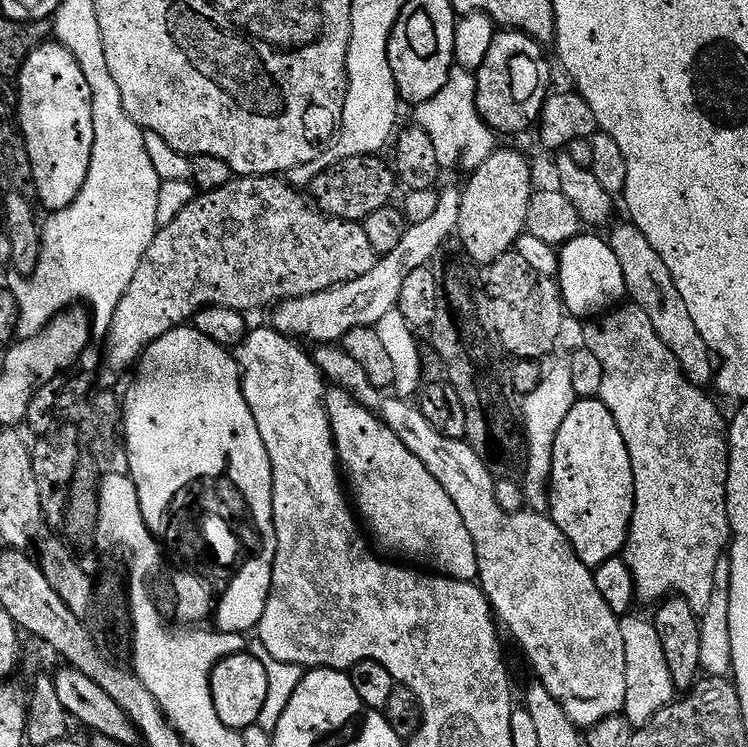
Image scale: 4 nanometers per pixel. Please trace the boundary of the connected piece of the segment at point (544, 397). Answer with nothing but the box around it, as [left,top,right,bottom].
[522,362,578,501]

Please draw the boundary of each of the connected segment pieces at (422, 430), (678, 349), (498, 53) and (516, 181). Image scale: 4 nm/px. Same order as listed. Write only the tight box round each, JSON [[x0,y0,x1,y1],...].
[[314,346,626,730],[607,222,714,385],[476,30,552,134],[456,146,534,266]]

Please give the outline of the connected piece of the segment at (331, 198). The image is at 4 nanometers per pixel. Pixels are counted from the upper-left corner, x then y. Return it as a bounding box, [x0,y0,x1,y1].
[308,155,398,223]

